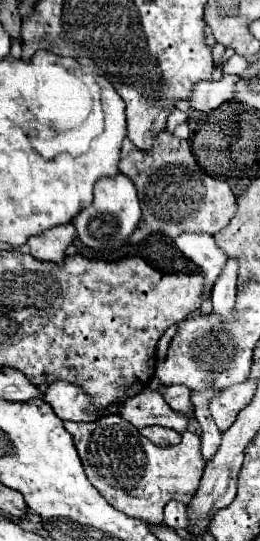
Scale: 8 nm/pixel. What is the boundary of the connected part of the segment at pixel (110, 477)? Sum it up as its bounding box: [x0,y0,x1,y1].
[64,415,204,525]

